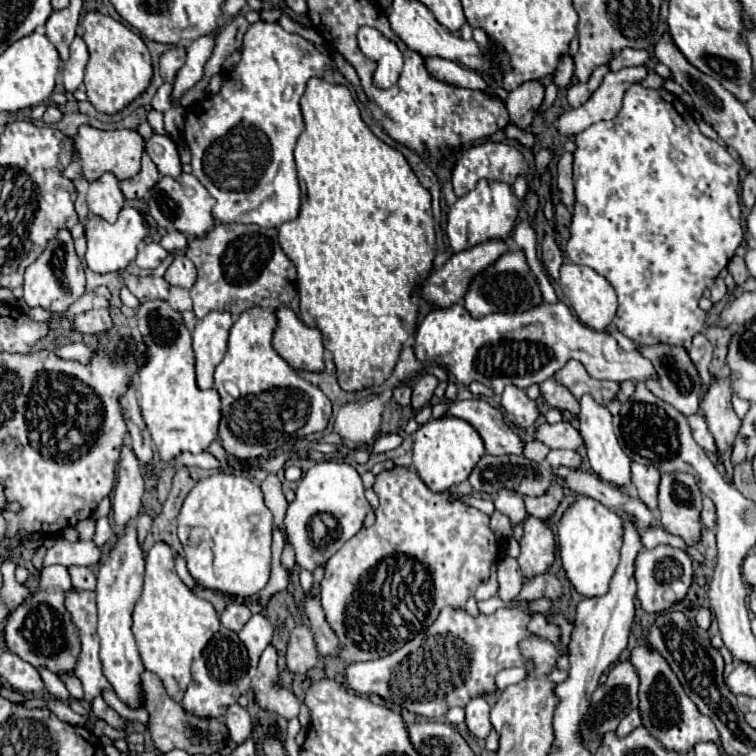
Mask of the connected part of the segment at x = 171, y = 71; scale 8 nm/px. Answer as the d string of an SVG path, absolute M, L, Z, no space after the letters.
M173 47L163 53L161 57L161 77L167 83L173 83L177 77L177 71L185 63L185 47Z

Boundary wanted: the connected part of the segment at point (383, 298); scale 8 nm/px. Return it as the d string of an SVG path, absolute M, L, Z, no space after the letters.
M311 77L307 81L307 89L301 97L301 113L303 119L305 119L305 131L299 135L297 147L294 149L294 159L301 189L301 207L297 219L287 221L279 227L279 243L285 251L285 255L297 265L297 291L299 297L301 297L301 305L305 305L309 315L315 319L315 327L323 335L325 349L329 349L333 353L339 385L345 391L359 391L363 387L381 385L391 375L391 371L393 371L393 367L399 359L399 353L401 353L403 337L409 335L411 331L415 331L413 327L417 323L417 305L419 305L415 289L423 281L423 277L427 277L427 273L431 271L433 257L435 257L435 229L433 229L433 213L431 213L431 195L429 195L427 189L421 187L419 179L411 171L405 157L397 149L389 147L387 143L383 143L381 139L377 139L371 133L371 129L361 119L359 107L355 103L351 91L345 85L329 83L329 81L319 79L319 77Z

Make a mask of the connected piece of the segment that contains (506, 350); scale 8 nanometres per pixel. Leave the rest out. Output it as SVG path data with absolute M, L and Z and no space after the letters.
M559 301L559 303L541 303L537 307L531 307L523 313L491 313L481 319L473 319L463 305L453 305L451 309L433 309L425 315L425 319L419 323L415 333L415 345L413 345L415 357L419 361L431 361L447 369L455 377L459 385L471 385L473 381L489 387L495 395L501 395L507 385L515 385L519 389L527 389L533 383L543 383L545 379L551 379L555 371L559 371L569 359L577 359L585 365L587 373L595 379L609 379L609 381L645 381L647 377L655 377L655 369L651 361L641 357L637 351L637 343L625 337L623 333L615 329L595 331L581 321L577 321L571 313L571 309Z

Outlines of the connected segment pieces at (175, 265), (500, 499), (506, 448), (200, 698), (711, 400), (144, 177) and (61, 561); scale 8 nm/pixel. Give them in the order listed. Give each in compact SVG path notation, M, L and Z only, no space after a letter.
M183 253L175 255L173 263L169 265L169 269L165 273L165 281L169 285L177 285L177 287L185 287L185 289L191 289L191 285L195 283L195 277L197 277L195 265L191 265L191 261Z
M501 489L495 495L493 501L495 501L495 509L501 511L503 515L507 515L513 525L525 521L527 511L525 511L525 505L523 505L523 495L519 495L515 491L509 491L509 489Z
M481 399L473 401L453 401L447 407L447 417L457 417L467 421L475 427L475 431L481 435L485 449L489 455L521 455L523 453L523 441L519 435L507 427L501 413L491 407L489 403Z
M221 627L213 635L213 639L205 645L201 659L193 661L191 667L193 679L191 685L187 687L181 705L199 717L223 717L227 707L239 699L241 693L237 689L237 683L247 673L247 669L249 669L249 655L243 641L237 637L235 631Z
M715 379L711 389L701 399L701 411L715 439L717 459L723 463L721 455L727 447L733 445L741 427L741 419L735 415L731 407L731 381Z
M143 153L141 171L135 177L125 179L121 183L121 191L127 199L141 199L155 185L157 179L159 179L159 171L157 171L155 163L151 161L151 157L147 153Z
M63 537L57 539L57 543L47 551L45 555L45 567L47 565L85 565L91 567L103 559L101 547L97 547L93 541L77 541L71 543Z

